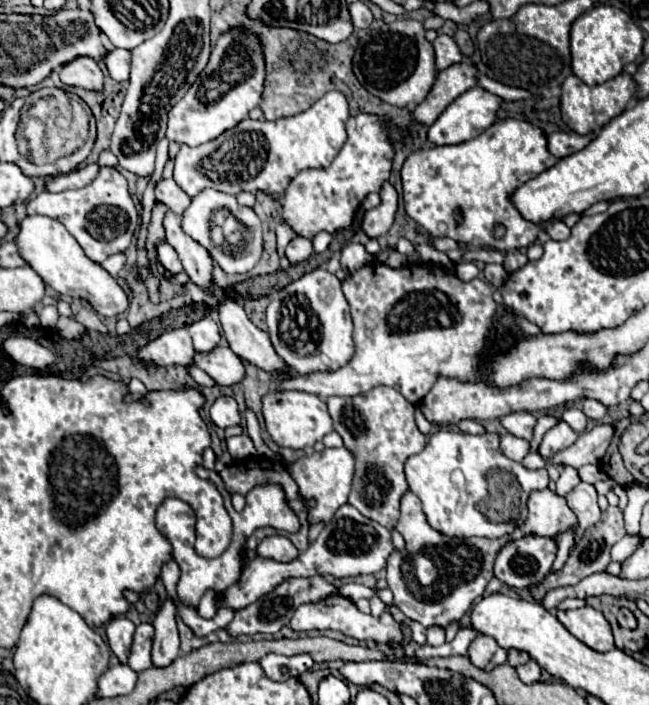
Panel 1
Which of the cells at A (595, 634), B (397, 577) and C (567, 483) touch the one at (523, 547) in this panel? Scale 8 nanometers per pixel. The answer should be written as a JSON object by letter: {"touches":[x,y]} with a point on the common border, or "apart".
{"A":"apart","B":{"touches":[495,558]},"C":"apart"}

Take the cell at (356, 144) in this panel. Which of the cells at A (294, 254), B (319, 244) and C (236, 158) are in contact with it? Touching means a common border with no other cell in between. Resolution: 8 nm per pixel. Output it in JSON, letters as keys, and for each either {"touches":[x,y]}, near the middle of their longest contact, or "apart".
{"A":{"touches":[303,237]},"B":{"touches":[321,231]},"C":{"touches":[321,167]}}

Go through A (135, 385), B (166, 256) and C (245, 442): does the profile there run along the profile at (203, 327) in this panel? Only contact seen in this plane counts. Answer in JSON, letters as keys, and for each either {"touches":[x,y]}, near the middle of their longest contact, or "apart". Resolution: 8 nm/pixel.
{"A":"apart","B":"apart","C":"apart"}

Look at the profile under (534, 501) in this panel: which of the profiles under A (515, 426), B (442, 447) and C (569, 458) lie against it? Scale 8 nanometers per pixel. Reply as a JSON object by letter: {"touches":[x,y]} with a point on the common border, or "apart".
{"A":"apart","B":{"touches":[526,502]},"C":"apart"}

